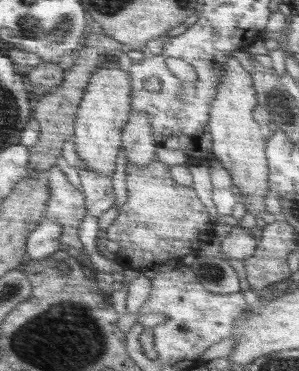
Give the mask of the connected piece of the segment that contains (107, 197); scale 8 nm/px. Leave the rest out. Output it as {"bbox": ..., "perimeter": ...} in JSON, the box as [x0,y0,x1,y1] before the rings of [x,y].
{"bbox":[77,162,116,219],"perimeter":[[[79,162],[77,169],[82,184],[81,192],[85,196],[87,214],[91,214],[98,219],[105,210],[113,206],[116,200],[112,188],[112,178],[96,174],[92,170],[86,170],[81,162]]]}

